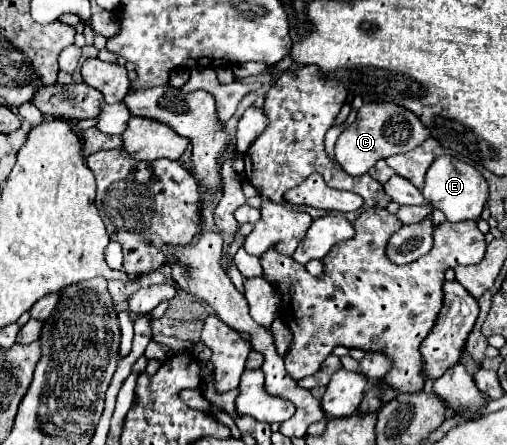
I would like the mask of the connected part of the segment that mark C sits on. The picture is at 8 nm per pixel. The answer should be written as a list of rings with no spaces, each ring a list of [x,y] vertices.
[[[368,102],[358,110],[356,122],[340,134],[336,142],[336,160],[348,174],[360,176],[366,174],[378,160],[408,152],[420,146],[428,136],[430,130],[410,110],[390,102]]]

